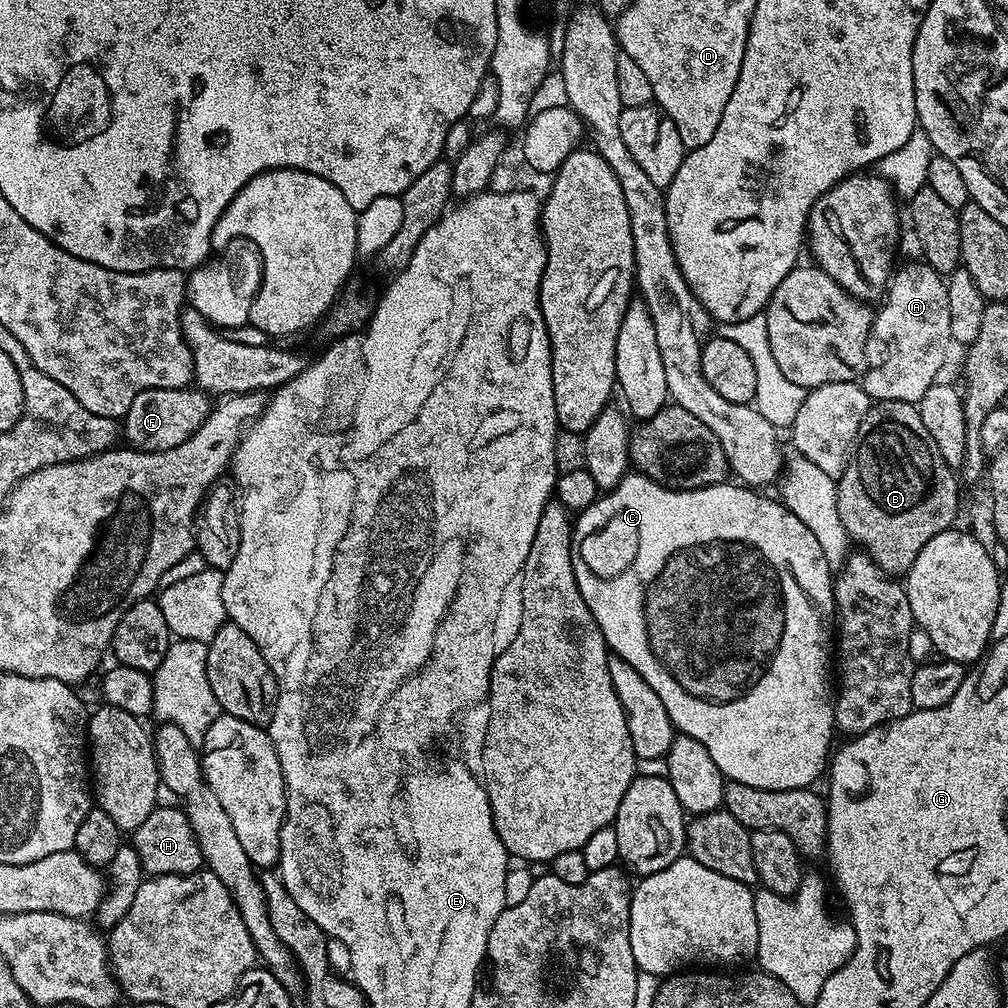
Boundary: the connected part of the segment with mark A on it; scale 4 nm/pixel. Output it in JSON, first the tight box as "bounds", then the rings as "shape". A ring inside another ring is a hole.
{"bounds":[862,262,954,405],"shape":[[[923,262],[897,267],[890,277],[886,299],[880,306],[880,312],[878,308],[872,321],[871,334],[871,339],[880,343],[880,361],[877,364],[875,361],[864,373],[862,386],[873,401],[897,400],[919,405],[922,394],[926,394],[926,390],[937,383],[939,376],[936,375],[943,370],[948,360],[948,351],[954,348],[950,334],[950,298],[945,277]]]}

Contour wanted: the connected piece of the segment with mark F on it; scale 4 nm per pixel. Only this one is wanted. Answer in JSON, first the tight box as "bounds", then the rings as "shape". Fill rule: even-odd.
{"bounds":[122,386,214,452],"shape":[[[195,386],[187,388],[155,388],[142,390],[130,410],[122,417],[122,436],[131,447],[141,452],[161,452],[174,446],[182,446],[206,422],[214,404],[209,393],[200,391]]]}

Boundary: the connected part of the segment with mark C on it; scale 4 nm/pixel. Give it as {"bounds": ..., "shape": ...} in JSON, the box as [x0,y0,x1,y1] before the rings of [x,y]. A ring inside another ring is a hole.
{"bounds":[572,471,836,790],"shape":[[[629,471],[616,488],[597,496],[594,503],[586,506],[586,510],[575,517],[572,529],[572,565],[578,590],[586,606],[590,606],[590,614],[594,614],[611,655],[634,666],[634,670],[638,670],[638,674],[650,682],[654,694],[662,698],[662,706],[666,706],[666,714],[670,714],[670,722],[677,733],[698,738],[698,742],[710,750],[714,766],[718,766],[720,773],[728,780],[746,782],[746,786],[758,786],[762,790],[794,790],[815,785],[819,776],[821,779],[833,747],[836,705],[834,680],[828,677],[828,651],[834,648],[834,570],[826,562],[826,554],[822,554],[818,538],[814,538],[814,534],[810,534],[804,523],[779,499],[771,500],[764,494],[763,491],[736,482],[683,490],[665,488],[641,472]]]}

